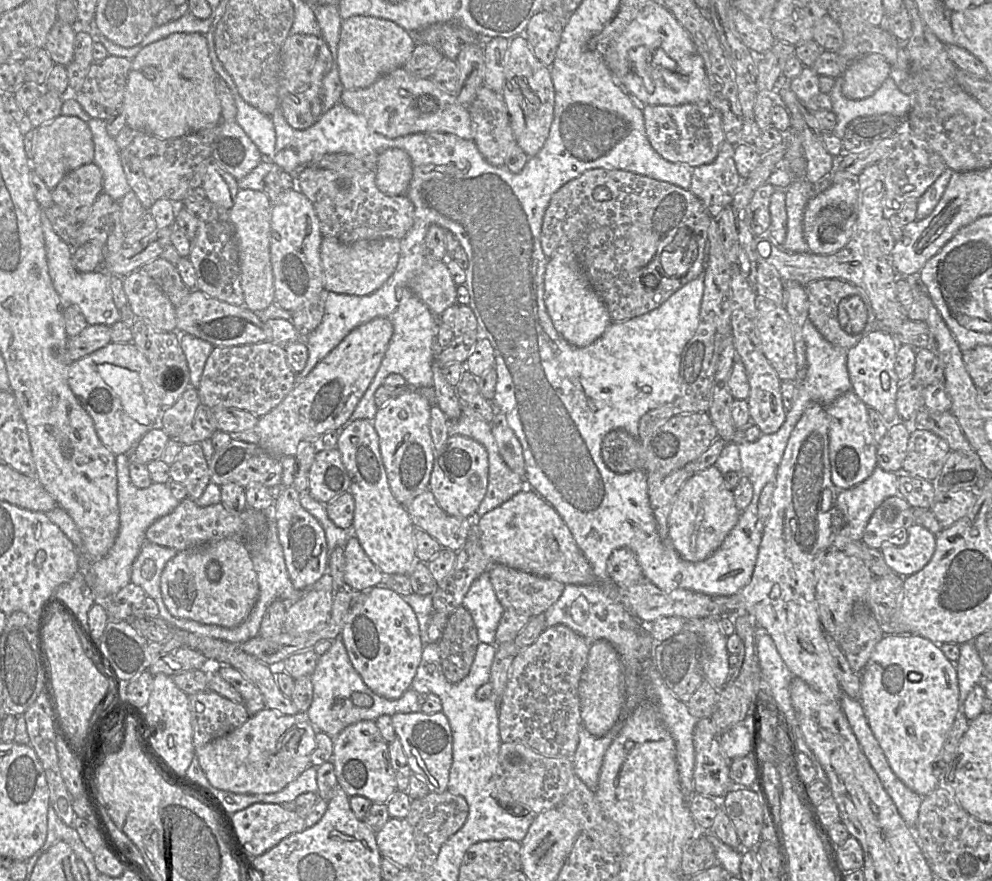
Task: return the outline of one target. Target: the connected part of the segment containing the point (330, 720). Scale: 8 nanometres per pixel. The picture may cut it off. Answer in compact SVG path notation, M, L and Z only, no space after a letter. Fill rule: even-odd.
M337 637L332 641L330 649L319 656L316 668L310 676L313 685L313 700L306 712L307 719L317 731L324 732L335 738L347 726L359 721L374 721L382 716L392 716L396 713L420 712L419 694L410 687L397 700L388 700L375 694L362 680L352 666L342 639ZM354 692L365 693L372 699L371 707L358 707L352 703Z

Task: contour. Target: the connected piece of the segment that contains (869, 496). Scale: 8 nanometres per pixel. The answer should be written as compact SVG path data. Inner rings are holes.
M876 467L863 482L845 490L839 490L836 511L844 520L838 534L861 540L874 511L888 497L898 494L899 473L887 472Z

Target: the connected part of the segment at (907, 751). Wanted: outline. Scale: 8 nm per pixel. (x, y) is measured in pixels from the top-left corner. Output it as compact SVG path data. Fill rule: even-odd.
M887 634L875 647L861 673L861 683L860 702L892 771L909 789L920 796L933 792L940 786L940 780L934 774L934 764L961 712L956 665L945 656L938 644L926 638ZM910 673L921 674L921 680L917 682L910 680Z

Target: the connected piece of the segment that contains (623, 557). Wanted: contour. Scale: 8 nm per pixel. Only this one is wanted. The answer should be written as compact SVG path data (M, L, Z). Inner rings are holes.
M626 547L611 553L607 560L607 574L620 587L629 587L645 579L634 552Z

